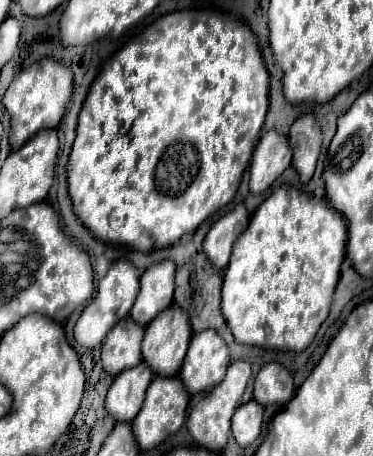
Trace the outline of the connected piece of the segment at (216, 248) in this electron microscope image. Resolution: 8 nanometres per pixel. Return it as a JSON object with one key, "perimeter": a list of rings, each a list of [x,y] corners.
{"perimeter":[[[239,203],[229,213],[219,217],[219,221],[215,221],[213,227],[209,229],[203,249],[209,257],[209,261],[217,269],[223,269],[229,263],[231,247],[233,247],[235,239],[245,231],[247,223],[249,223],[249,211],[245,209],[243,203]]]}

